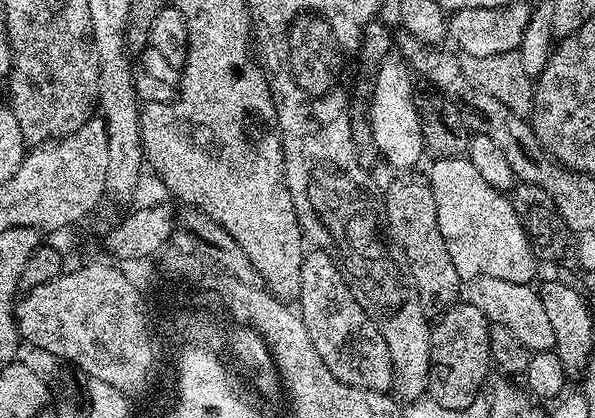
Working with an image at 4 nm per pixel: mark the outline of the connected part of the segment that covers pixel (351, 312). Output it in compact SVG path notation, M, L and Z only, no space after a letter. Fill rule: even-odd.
M322 248L315 254L307 253L300 268L300 296L296 306L312 336L320 360L328 364L332 376L349 386L372 392L387 393L394 384L392 356L388 356L388 344L380 336L378 325L366 313L357 294L350 289L337 261ZM327 254L327 255L326 255Z

